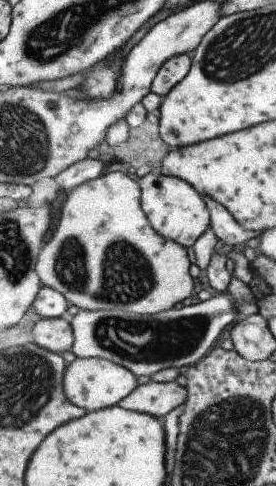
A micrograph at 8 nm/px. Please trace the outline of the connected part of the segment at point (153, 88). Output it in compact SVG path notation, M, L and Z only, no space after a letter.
M186 54L171 57L159 67L150 83L150 91L163 97L169 90L187 75L190 68L190 59Z

